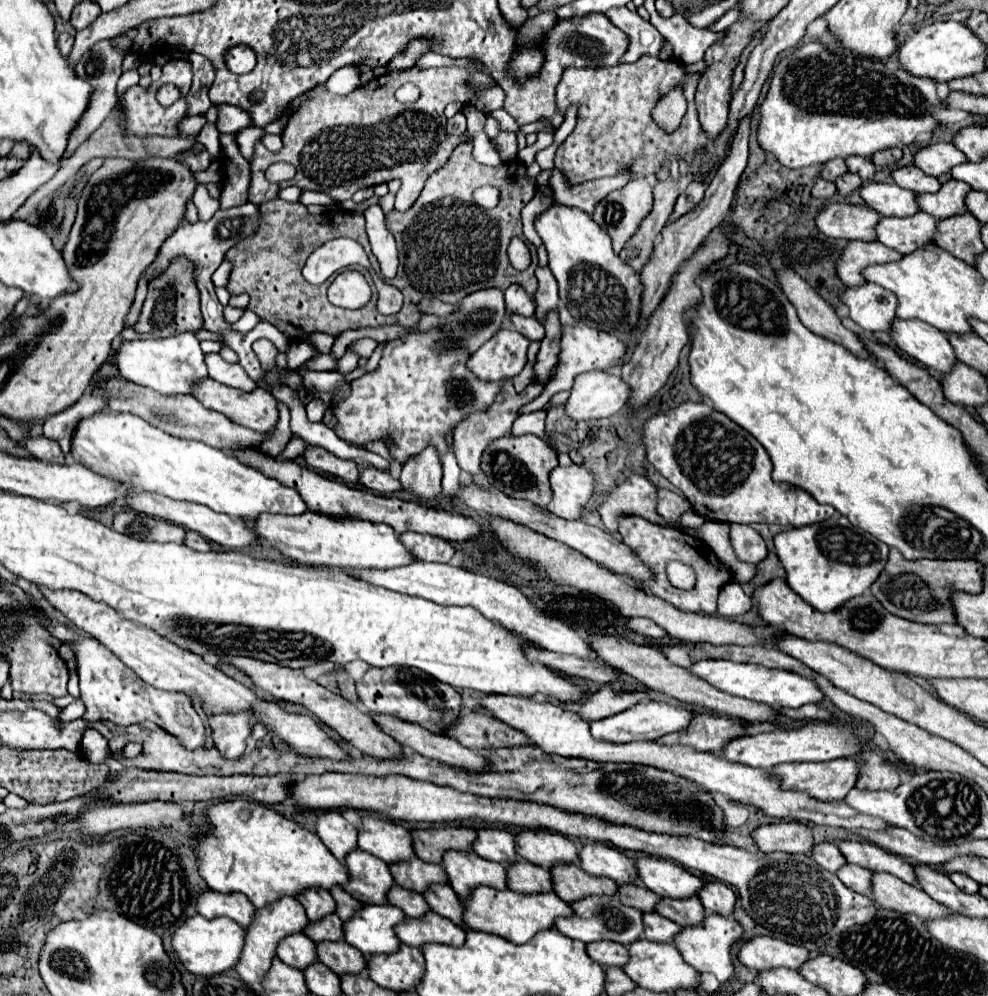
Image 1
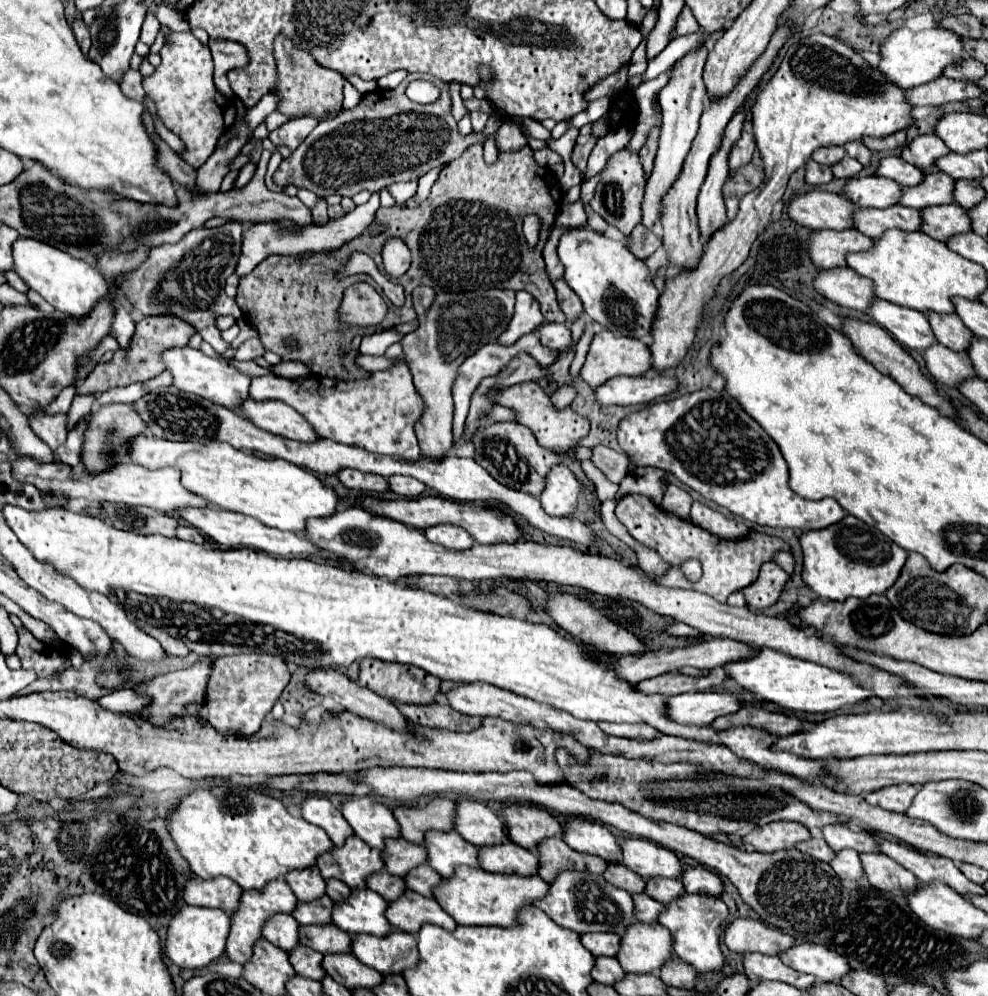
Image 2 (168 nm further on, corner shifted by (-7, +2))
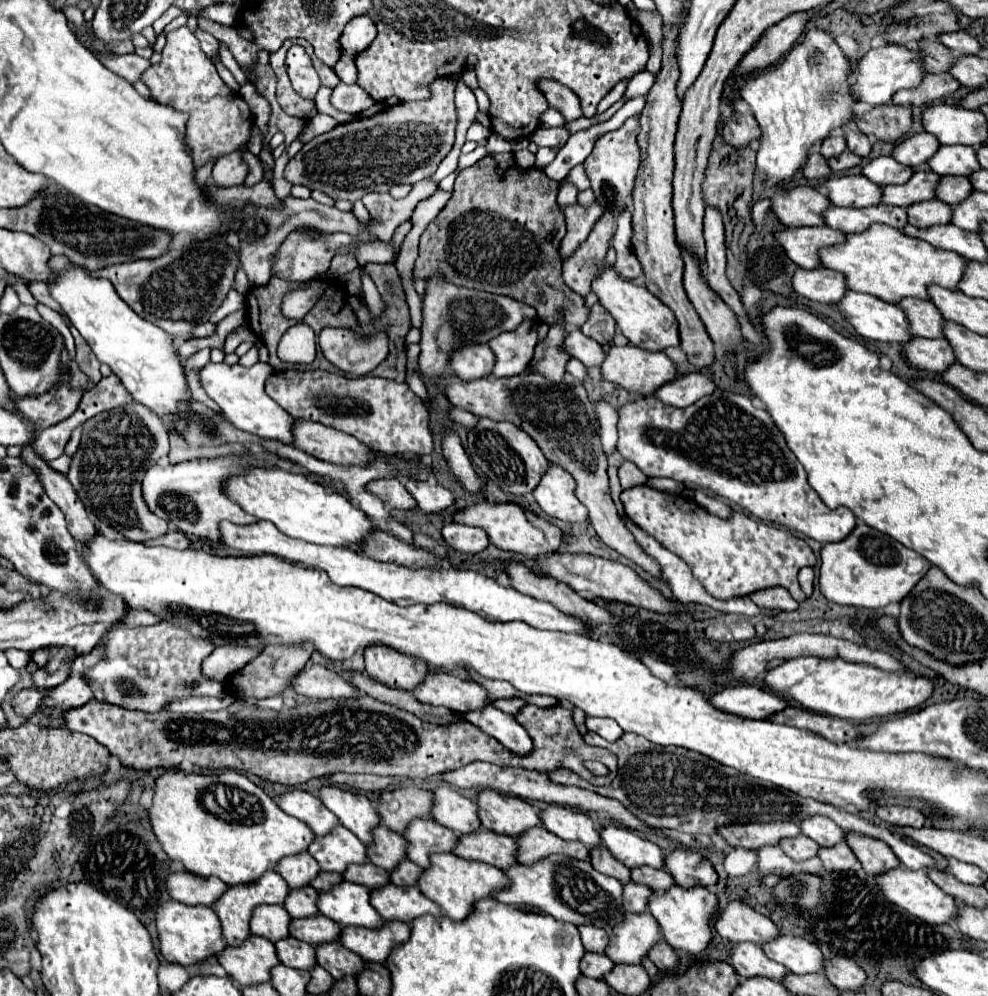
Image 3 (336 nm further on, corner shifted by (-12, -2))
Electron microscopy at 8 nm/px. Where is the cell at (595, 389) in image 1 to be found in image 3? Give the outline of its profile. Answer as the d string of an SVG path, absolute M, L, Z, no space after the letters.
M696 372L696 374L682 376L674 382L668 382L654 396L658 396L664 404L686 408L686 406L694 404L696 400L712 394L714 390L716 390L716 384L710 378L706 378L704 374Z

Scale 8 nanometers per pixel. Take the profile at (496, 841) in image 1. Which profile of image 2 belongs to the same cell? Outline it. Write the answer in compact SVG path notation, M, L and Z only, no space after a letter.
M463 798L457 802L455 830L477 848L507 842L503 820L487 804L475 802L473 798Z

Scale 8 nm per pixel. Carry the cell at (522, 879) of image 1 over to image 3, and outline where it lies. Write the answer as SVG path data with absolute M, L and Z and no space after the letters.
M476 830L470 834L460 834L458 844L454 846L454 854L466 860L478 860L492 864L496 868L508 868L516 864L518 844L512 836L498 834L492 830Z

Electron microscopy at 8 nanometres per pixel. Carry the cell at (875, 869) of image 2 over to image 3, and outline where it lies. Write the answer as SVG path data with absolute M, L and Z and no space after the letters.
M852 830L844 832L844 838L866 874L878 876L878 874L888 872L890 868L900 866L900 862L896 862L896 856L892 854L886 842L880 842L876 838L870 838L866 834L852 832Z

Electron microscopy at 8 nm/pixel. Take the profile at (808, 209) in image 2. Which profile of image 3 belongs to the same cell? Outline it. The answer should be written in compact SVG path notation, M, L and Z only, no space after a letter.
M796 186L790 190L776 190L770 196L772 212L788 228L824 226L822 212L828 208L828 198L810 186Z

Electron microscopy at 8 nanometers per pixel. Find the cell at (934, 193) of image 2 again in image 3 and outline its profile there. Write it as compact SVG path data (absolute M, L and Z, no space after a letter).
M914 172L904 184L882 186L882 202L890 206L910 206L912 202L922 202L934 198L934 188L940 178L934 172Z

